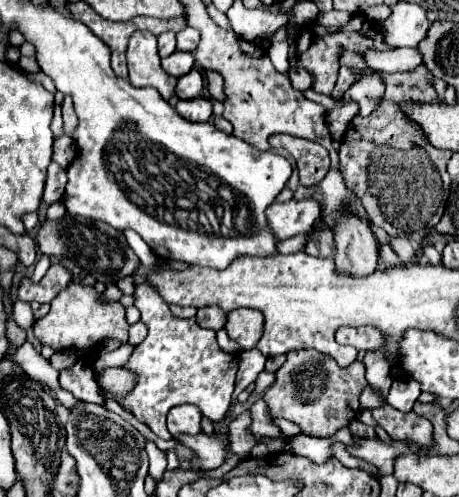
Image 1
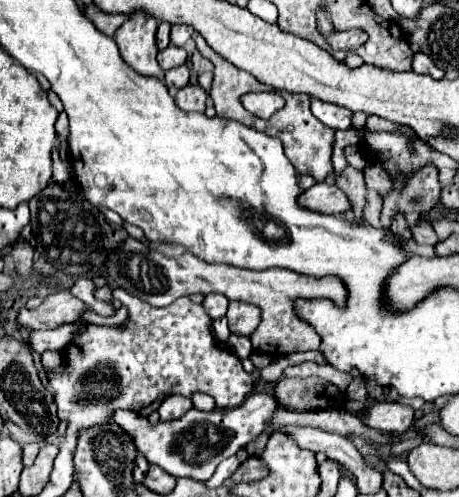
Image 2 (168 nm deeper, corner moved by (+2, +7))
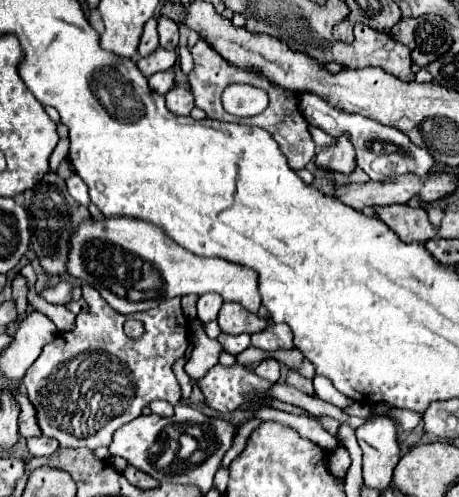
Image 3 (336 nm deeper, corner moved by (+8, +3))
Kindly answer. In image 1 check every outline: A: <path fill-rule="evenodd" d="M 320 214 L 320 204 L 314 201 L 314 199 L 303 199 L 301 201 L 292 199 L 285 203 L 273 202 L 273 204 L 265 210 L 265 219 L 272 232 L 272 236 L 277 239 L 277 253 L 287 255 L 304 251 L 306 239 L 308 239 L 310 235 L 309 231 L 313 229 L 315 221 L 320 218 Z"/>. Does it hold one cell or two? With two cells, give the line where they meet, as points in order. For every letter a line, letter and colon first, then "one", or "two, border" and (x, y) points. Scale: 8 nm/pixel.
A: two, border (309, 232), (295, 234), (277, 242)

